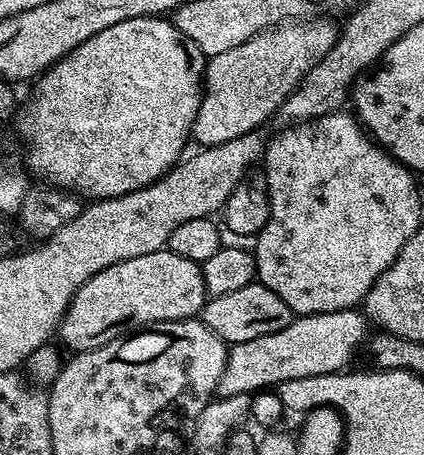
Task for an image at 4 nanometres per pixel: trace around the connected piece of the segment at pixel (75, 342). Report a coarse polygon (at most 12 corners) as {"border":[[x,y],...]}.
{"border":[[168,247],[91,275],[59,326],[85,353],[196,318],[198,262]]}

